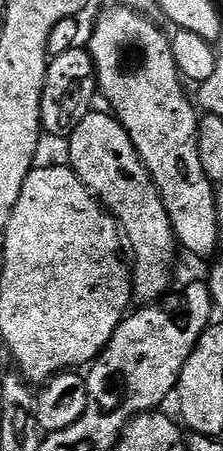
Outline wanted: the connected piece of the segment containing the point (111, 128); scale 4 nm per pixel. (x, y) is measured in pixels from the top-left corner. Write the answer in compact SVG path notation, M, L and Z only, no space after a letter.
M93 109L89 115L82 117L78 129L67 136L69 164L88 191L119 223L131 254L132 251L136 254L132 272L133 296L137 300L141 299L141 304L147 305L169 294L173 286L172 266L176 263L178 242L166 213L166 205L162 205L162 197L146 165L134 149L134 141L130 141L128 131L119 119L104 111Z

